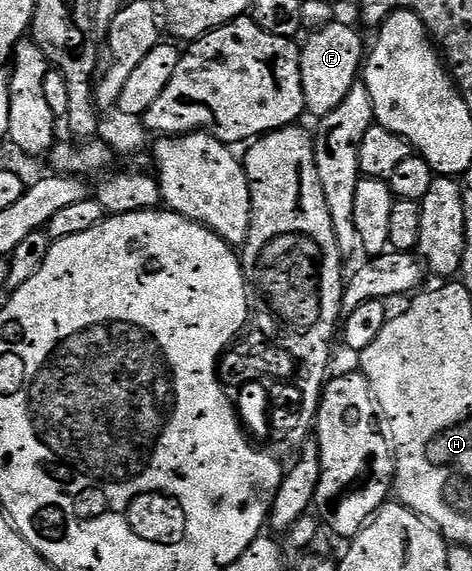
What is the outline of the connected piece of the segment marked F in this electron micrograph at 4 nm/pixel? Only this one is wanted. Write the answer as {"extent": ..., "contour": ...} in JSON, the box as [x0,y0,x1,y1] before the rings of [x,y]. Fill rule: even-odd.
{"extent":[300,20,367,116],"contour":[[[334,20],[330,26],[325,26],[321,30],[312,31],[308,35],[305,46],[300,47],[301,52],[301,83],[303,84],[303,96],[305,97],[305,109],[311,115],[324,116],[331,113],[351,92],[353,86],[358,85],[359,75],[363,70],[363,59],[367,54],[367,46],[361,43],[361,38],[349,26],[344,26],[341,20]]]}

